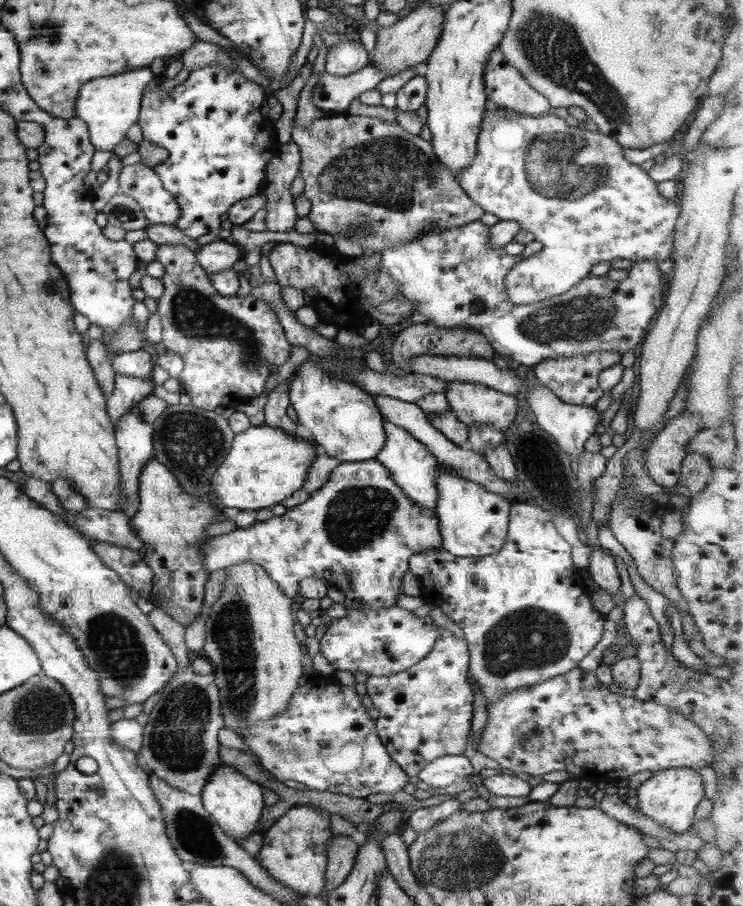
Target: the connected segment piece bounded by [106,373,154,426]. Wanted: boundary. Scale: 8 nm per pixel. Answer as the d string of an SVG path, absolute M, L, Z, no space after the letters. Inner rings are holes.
M115 373L113 391L107 397L107 411L113 425L118 417L153 392L154 381Z

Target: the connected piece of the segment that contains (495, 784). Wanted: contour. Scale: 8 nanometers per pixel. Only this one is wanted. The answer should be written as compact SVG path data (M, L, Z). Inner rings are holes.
M499 771L483 774L479 784L482 790L491 794L501 797L519 797L523 800L531 789L528 781L520 779L517 774L508 775Z

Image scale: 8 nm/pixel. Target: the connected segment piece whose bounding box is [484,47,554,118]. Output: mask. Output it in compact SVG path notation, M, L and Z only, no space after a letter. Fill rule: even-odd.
M498 47L486 61L484 87L488 100L520 115L536 118L554 113L550 102L510 66Z

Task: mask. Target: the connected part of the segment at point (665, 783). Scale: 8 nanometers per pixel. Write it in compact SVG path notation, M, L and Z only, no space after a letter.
M686 767L664 769L655 772L637 788L637 809L648 818L658 822L660 827L672 833L688 832L692 828L699 802L704 796L704 780L694 769Z

